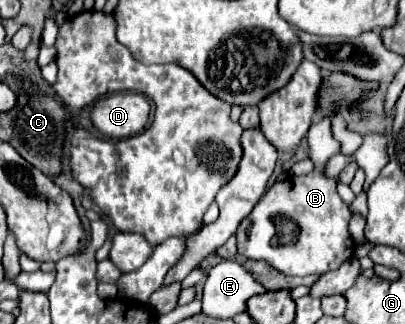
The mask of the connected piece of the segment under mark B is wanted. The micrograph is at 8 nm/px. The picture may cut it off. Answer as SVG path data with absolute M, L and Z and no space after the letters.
M330 119L314 123L306 141L314 169L306 175L288 175L284 181L274 183L236 231L240 255L266 261L280 273L298 277L334 271L354 253L354 243L348 235L350 209L340 195L336 195L338 179L326 175L328 159L340 153L340 143L332 135Z

